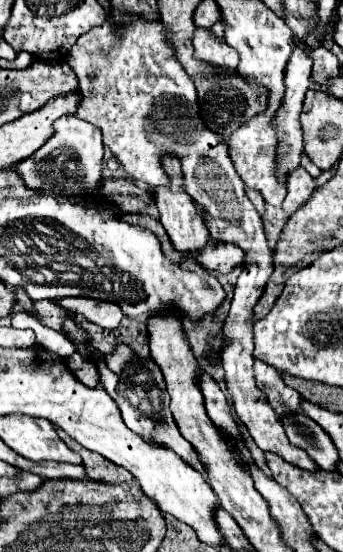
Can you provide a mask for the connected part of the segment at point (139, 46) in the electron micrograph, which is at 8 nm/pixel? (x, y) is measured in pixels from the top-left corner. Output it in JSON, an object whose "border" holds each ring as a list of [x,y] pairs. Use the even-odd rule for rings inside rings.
{"border":[[[132,18],[128,24],[116,26],[112,20],[106,20],[78,38],[66,62],[76,72],[78,82],[86,84],[78,118],[100,128],[104,146],[114,152],[124,170],[134,180],[142,180],[156,188],[160,182],[168,182],[168,178],[164,178],[164,170],[160,170],[158,154],[172,150],[182,160],[188,194],[206,214],[210,238],[242,248],[244,270],[236,280],[232,308],[224,328],[228,338],[228,346],[222,352],[226,388],[232,396],[238,418],[248,428],[260,450],[274,452],[302,470],[320,470],[320,466],[316,466],[304,450],[288,442],[280,416],[268,406],[264,392],[256,386],[252,370],[252,306],[256,306],[260,292],[264,292],[264,284],[272,274],[272,250],[264,236],[262,218],[244,194],[244,182],[234,170],[224,140],[210,132],[200,118],[192,78],[188,78],[180,62],[176,62],[174,50],[164,38],[164,24],[160,20],[144,22],[142,18]]]}

